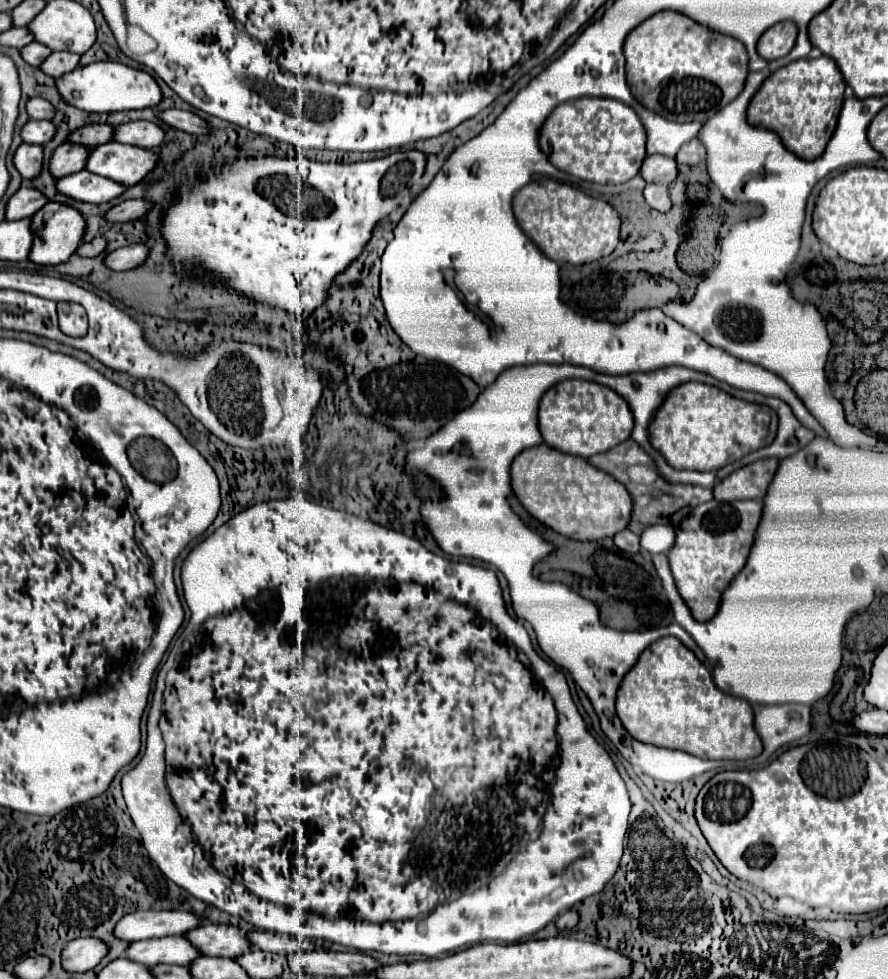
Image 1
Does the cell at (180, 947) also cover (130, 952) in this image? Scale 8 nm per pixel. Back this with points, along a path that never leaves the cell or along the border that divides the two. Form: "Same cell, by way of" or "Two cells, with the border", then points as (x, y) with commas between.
Same cell, by way of (170, 950), (150, 954)

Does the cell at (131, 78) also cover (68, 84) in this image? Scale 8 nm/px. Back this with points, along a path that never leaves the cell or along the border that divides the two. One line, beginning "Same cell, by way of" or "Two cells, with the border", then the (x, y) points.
Same cell, by way of (100, 85)

